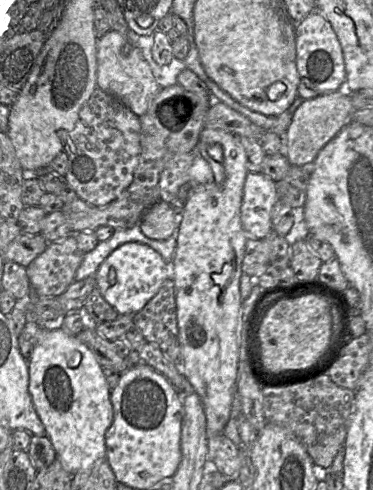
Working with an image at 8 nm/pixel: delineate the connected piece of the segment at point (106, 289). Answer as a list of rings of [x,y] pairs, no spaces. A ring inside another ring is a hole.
[[[126,242],[116,248],[98,267],[95,275],[95,287],[104,300],[108,302],[119,315],[139,312],[160,289],[168,278],[166,262],[163,257],[150,246],[139,242]],[[110,268],[116,272],[116,283],[110,285],[108,274]]]

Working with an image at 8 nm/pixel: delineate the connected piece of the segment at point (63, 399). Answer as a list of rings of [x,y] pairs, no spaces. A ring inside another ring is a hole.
[[[43,328],[42,338],[28,360],[28,370],[28,390],[32,403],[64,469],[70,474],[75,474],[90,469],[99,460],[106,459],[105,434],[113,422],[112,389],[104,377],[103,367],[90,348],[76,336],[65,333],[62,328]]]

